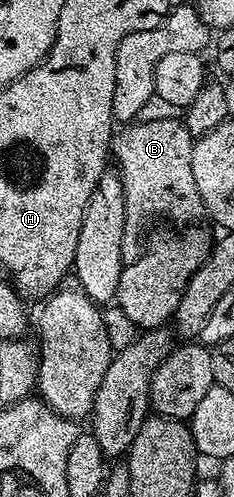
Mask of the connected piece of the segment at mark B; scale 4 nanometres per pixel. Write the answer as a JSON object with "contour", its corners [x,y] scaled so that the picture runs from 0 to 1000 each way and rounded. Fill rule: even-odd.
{"contour":[[[594,239],[556,245],[538,258],[500,268],[479,282],[479,322],[496,332],[504,356],[530,374],[530,406],[538,408],[538,461],[530,463],[530,495],[521,497],[526,525],[568,527],[590,521],[615,499],[615,477],[628,473],[624,457],[654,443],[748,443],[761,455],[795,455],[850,433],[868,433],[872,421],[855,406],[855,382],[838,382],[838,358],[821,358],[821,302],[833,276],[795,260],[791,247],[761,241],[624,241]]]}

